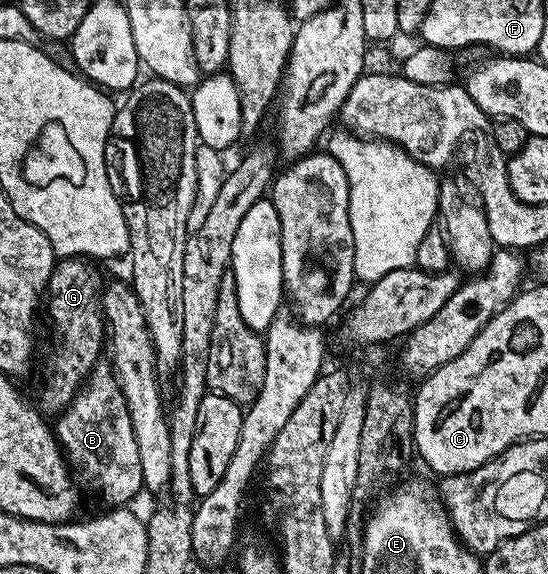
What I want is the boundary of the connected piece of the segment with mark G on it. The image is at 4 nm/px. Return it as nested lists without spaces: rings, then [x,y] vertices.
[[[69,256],[56,263],[47,280],[45,308],[47,304],[51,328],[55,331],[55,349],[43,372],[43,385],[39,388],[39,400],[37,399],[37,407],[44,414],[66,412],[87,377],[100,363],[99,351],[102,348],[104,351],[105,348],[105,321],[101,307],[99,272],[94,266],[96,267],[90,259]]]

